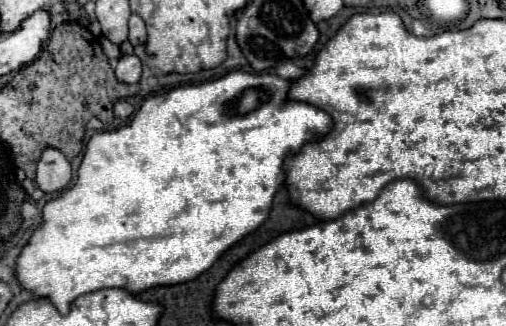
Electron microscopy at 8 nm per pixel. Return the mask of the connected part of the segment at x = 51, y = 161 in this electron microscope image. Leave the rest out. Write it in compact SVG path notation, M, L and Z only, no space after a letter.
M47 147L37 163L37 175L35 175L37 187L43 193L55 193L65 189L69 181L71 181L71 163L59 149Z

